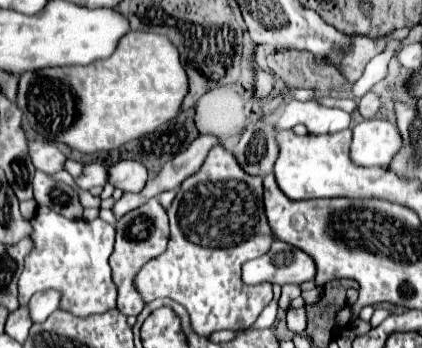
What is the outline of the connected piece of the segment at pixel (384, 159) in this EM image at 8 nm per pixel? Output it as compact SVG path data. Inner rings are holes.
M366 119L352 129L352 145L350 145L350 159L360 167L388 167L394 151L402 147L402 139L398 127L386 119Z

